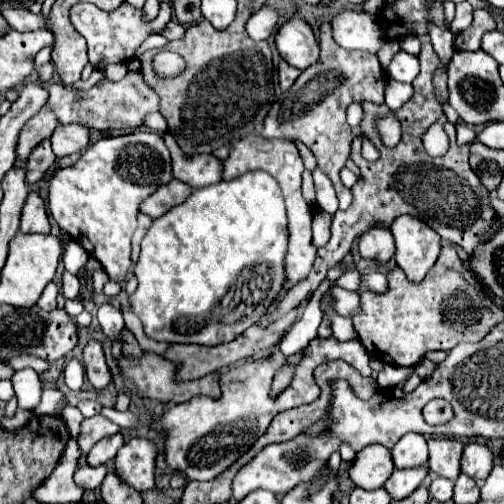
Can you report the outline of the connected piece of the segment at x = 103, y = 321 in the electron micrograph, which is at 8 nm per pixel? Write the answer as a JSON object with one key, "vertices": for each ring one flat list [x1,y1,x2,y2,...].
{"vertices":[[106,301,106,303,98,309,98,321,100,321,100,327,102,327,104,335,110,337,110,339,116,339,118,333,124,329,122,313,120,313,120,309,112,307,110,301]]}

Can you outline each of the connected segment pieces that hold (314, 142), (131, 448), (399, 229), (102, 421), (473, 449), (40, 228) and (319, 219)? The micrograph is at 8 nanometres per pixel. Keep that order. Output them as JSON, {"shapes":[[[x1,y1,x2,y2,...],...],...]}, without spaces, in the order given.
{"shapes":[[[331,22,320,27,320,59,302,71,296,83,290,87,288,95,282,93,264,119,262,137,274,139,274,135,292,135,294,141,302,141,316,157,320,171,332,181,336,195,340,199,340,209,348,209,352,203,352,193,340,181,340,169,350,157,350,145,356,135,352,135,346,123,346,107,350,103,372,101,384,103,386,73,378,67,378,57,366,51,349,51,334,43]],[[136,437,124,443,124,447,112,461,112,469,122,483,128,483,136,491,148,491,154,487,154,459,154,443]],[[412,215,396,217,394,223,390,225,390,231,396,239,396,263,398,263,398,267,404,269,404,273,408,275,410,281,424,279,428,269,436,263,436,259,440,255,440,249,442,249,440,235,436,231,432,231,432,227,428,227,422,219,414,219]],[[94,415,90,419,82,421,82,429,80,429,80,437,78,437,78,445,80,451,84,455,88,455,88,451,94,447,94,443,98,443,100,439,118,433,120,427,114,425,110,419,102,417,102,415]],[[468,443,464,447,462,455,462,473,476,479,478,483,484,483,490,475,494,463,492,463,492,451,486,445]],[[30,193,26,199,26,205,22,209,22,219,20,219,20,231,22,233,44,233,44,235,50,233,46,207,38,193]],[[320,211,320,215,314,215,314,245,316,247,324,247,330,239,330,223,332,217,324,211]]]}

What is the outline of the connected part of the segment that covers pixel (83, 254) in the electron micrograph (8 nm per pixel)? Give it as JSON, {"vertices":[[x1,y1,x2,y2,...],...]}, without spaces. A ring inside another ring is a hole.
{"vertices":[[70,241,68,245,66,245,66,249,64,249,64,255,62,255,62,261,64,267,68,269,68,271,72,271,72,273,76,273,78,269,88,261,88,251,84,249,84,247,80,247,80,243,78,241]]}

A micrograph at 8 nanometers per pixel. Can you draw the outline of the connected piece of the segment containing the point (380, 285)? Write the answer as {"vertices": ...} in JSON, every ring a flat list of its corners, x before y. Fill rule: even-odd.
{"vertices":[[364,271,362,273,362,281,358,287,358,295,362,295,364,291,370,293,386,293,388,291,388,279,384,275,384,271]]}

